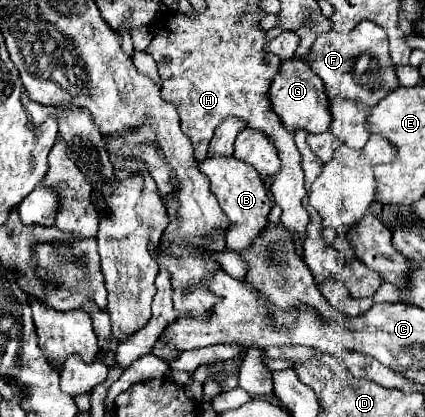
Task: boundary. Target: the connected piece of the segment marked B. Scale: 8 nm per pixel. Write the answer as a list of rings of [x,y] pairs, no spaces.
[[[219,156],[207,158],[207,160],[199,162],[199,170],[203,174],[207,174],[207,178],[211,182],[211,192],[217,196],[223,214],[233,222],[233,228],[229,228],[229,232],[227,232],[227,248],[233,252],[247,250],[269,224],[267,216],[273,206],[269,200],[269,192],[263,186],[259,174],[255,172],[255,168],[251,168],[249,164],[245,164],[233,156],[231,158],[219,158]]]

